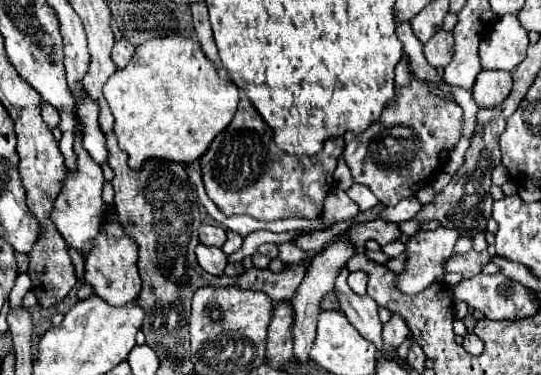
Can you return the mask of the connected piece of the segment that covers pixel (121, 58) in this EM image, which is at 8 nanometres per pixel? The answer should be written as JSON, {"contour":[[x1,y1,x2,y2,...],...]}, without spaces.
{"contour":[[122,37,122,39,116,41,116,45,114,45,114,49,112,49,112,61,116,63,118,69,122,69,122,67,126,67,128,61,132,59,132,53,134,53,134,45]]}

